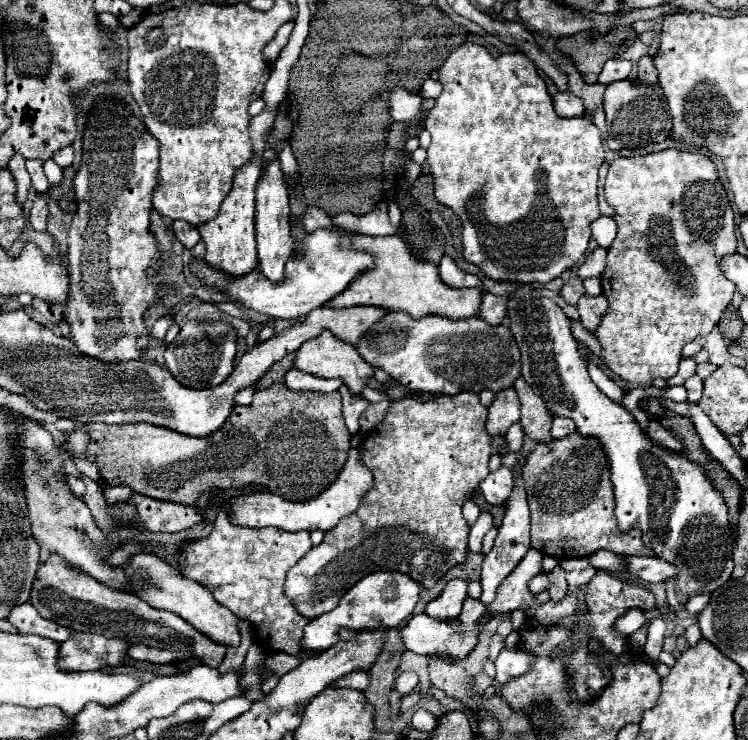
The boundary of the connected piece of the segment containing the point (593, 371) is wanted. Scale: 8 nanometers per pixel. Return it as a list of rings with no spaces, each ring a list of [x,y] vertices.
[[[590,362],[590,378],[592,378],[592,382],[608,396],[608,398],[612,398],[616,404],[622,404],[622,400],[624,400],[624,390],[612,380],[612,378],[608,378],[594,362]]]

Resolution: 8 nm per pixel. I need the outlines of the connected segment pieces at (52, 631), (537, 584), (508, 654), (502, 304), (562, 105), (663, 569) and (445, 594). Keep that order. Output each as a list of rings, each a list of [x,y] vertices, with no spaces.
[[[24,602],[20,606],[12,606],[10,614],[6,618],[20,634],[36,634],[36,636],[46,636],[46,638],[56,638],[56,642],[66,642],[72,638],[72,630],[66,626],[60,626],[52,620],[42,618],[36,608],[30,602]]]
[[[542,572],[542,574],[538,574],[536,578],[532,578],[532,582],[530,582],[528,586],[530,586],[532,594],[540,594],[540,592],[548,590],[548,586],[550,586],[550,572]]]
[[[502,650],[496,658],[496,682],[506,684],[522,674],[526,674],[536,662],[536,656],[526,650]]]
[[[484,290],[482,296],[484,298],[482,298],[482,304],[480,304],[480,314],[478,316],[482,320],[494,324],[494,326],[500,324],[504,314],[506,314],[506,298],[504,296],[494,296],[494,294],[486,292],[486,290]]]
[[[558,92],[554,96],[554,110],[558,116],[564,116],[564,118],[582,116],[584,114],[584,102],[570,92]]]
[[[628,556],[626,572],[644,582],[664,582],[664,578],[676,576],[676,568],[654,556]]]
[[[450,580],[440,596],[430,600],[424,608],[424,612],[436,620],[446,620],[450,616],[458,616],[462,610],[462,602],[466,596],[466,582],[464,580]]]

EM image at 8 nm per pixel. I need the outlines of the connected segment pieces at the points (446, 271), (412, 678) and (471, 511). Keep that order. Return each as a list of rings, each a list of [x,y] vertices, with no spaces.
[[[444,256],[440,266],[440,278],[450,286],[450,288],[480,288],[484,290],[484,284],[482,280],[476,276],[476,274],[468,274],[468,272],[462,272],[454,260],[450,256]]]
[[[402,672],[398,678],[396,678],[396,690],[398,694],[410,694],[418,684],[418,676],[414,672]]]
[[[466,500],[464,506],[462,506],[462,514],[464,514],[466,524],[472,526],[478,520],[478,516],[480,516],[480,508],[474,504],[474,500]]]

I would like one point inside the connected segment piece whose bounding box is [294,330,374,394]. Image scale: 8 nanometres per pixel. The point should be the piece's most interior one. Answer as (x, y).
(326, 356)

